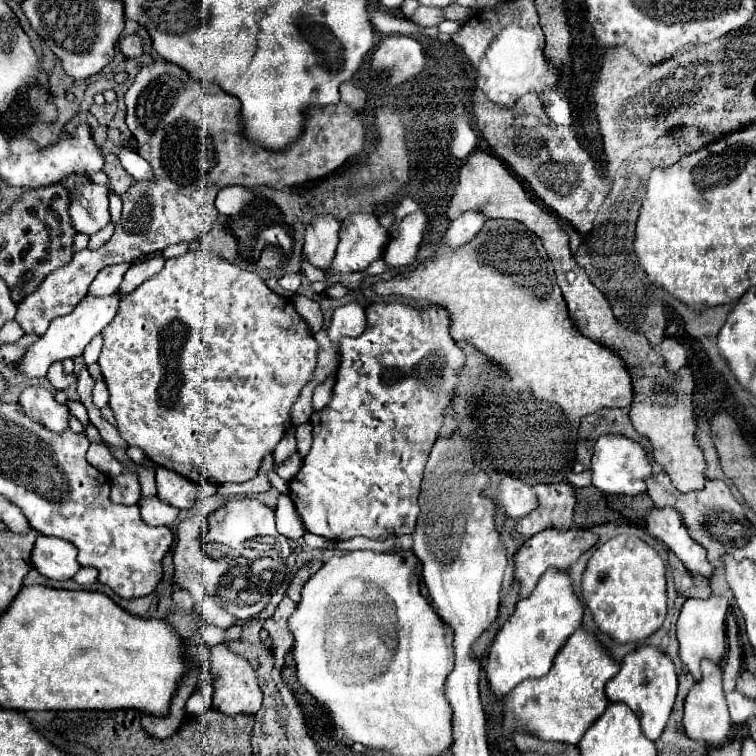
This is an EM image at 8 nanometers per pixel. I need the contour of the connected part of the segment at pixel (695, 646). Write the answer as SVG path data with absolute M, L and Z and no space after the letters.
M710 595L708 599L686 599L680 619L678 619L678 643L680 643L680 657L682 663L688 667L688 671L694 675L696 681L700 681L700 661L710 659L714 663L720 663L726 655L726 611L728 611L728 599L720 595Z

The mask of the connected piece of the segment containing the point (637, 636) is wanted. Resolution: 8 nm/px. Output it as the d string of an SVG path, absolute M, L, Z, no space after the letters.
M618 535L610 541L606 541L604 545L600 545L590 561L588 567L584 571L584 579L582 579L582 599L588 605L588 609L594 615L596 625L608 633L612 639L616 639L618 643L630 643L630 641L642 641L646 637L650 637L652 633L656 633L664 619L666 619L666 565L660 557L660 553L650 547L648 543L644 543L642 539L638 539L636 535Z

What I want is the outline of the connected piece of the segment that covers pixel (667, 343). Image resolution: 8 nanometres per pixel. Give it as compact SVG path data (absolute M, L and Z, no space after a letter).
M666 337L660 343L660 351L668 363L668 371L672 371L672 373L676 373L686 363L686 349L672 337Z

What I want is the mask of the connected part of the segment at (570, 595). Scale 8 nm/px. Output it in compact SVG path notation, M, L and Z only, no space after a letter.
M548 569L536 589L518 601L514 613L500 627L486 665L490 689L496 697L504 697L524 679L536 679L548 673L554 657L564 647L568 637L582 625L584 605L574 593L572 577L566 569Z

